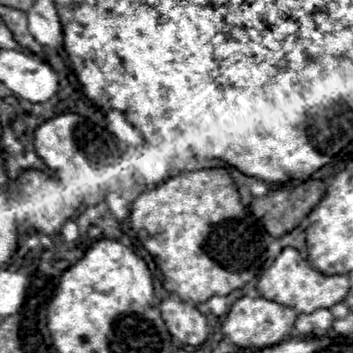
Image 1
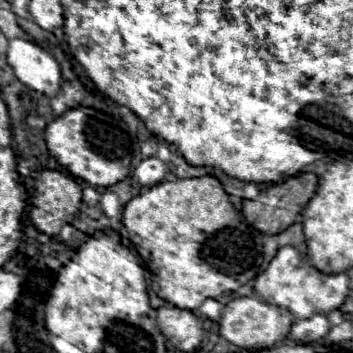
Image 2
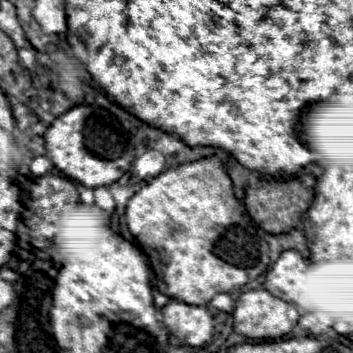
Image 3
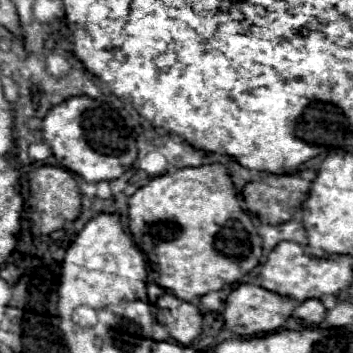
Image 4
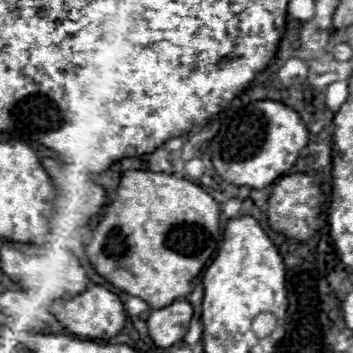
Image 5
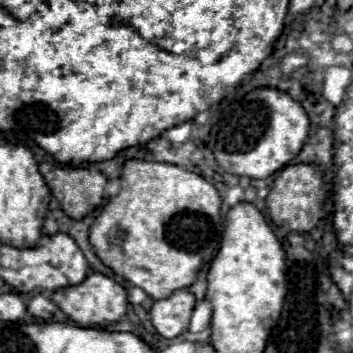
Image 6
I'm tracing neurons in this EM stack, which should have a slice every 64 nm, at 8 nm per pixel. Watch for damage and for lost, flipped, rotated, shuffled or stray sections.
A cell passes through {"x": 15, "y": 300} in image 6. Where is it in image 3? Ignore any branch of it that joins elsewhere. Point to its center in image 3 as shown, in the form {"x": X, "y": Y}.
{"x": 349, "y": 322}

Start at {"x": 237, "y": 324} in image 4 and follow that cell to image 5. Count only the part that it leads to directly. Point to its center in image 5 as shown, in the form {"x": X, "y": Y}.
{"x": 97, "y": 314}

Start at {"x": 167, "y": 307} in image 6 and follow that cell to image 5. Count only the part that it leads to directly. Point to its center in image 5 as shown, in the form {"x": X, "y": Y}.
{"x": 167, "y": 325}

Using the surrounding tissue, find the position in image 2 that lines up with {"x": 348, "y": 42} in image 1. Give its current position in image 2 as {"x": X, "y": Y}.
{"x": 350, "y": 38}

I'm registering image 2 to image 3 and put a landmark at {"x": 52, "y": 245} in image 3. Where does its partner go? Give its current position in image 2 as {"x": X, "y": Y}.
{"x": 58, "y": 239}

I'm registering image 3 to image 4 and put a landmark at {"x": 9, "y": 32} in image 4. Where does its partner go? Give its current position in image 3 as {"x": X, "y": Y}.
{"x": 9, "y": 30}

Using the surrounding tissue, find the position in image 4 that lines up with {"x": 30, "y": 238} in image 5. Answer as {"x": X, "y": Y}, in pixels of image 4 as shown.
{"x": 326, "y": 245}

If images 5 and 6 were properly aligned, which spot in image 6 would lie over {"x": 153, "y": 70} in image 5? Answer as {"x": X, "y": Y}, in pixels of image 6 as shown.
{"x": 156, "y": 62}

